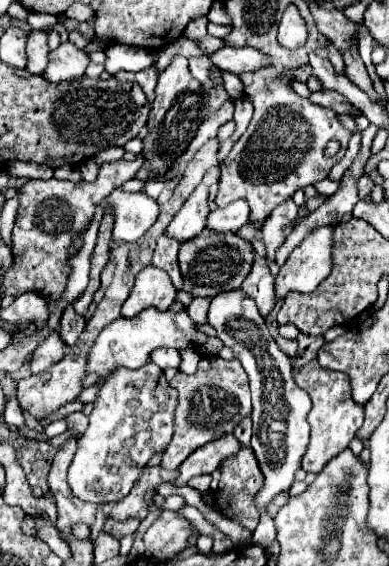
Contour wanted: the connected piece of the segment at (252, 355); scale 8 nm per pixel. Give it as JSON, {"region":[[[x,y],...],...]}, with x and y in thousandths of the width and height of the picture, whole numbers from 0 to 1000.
{"region":[[[594,512],[584,519],[563,519],[563,523],[542,527],[537,551],[532,551],[532,569],[553,580],[558,594],[573,601],[573,608],[589,611],[604,622],[604,633],[625,643],[630,657],[640,661],[645,703],[650,703],[650,774],[645,774],[645,792],[656,799],[656,809],[661,809],[666,827],[676,830],[676,845],[681,845],[676,862],[656,876],[656,894],[671,905],[671,915],[666,915],[666,926],[661,926],[661,933],[650,940],[650,961],[681,968],[712,951],[702,915],[686,908],[686,894],[712,873],[738,869],[748,862],[748,855],[758,848],[758,834],[769,830],[779,802],[789,799],[789,781],[794,781],[789,731],[799,724],[799,707],[794,707],[794,696],[758,678],[753,661],[748,661],[748,633],[717,618],[717,611],[707,608],[707,601],[697,597],[686,576],[681,576],[676,558],[666,555],[656,534],[645,534],[645,527],[635,527],[635,519],[625,519],[620,512]]]}

